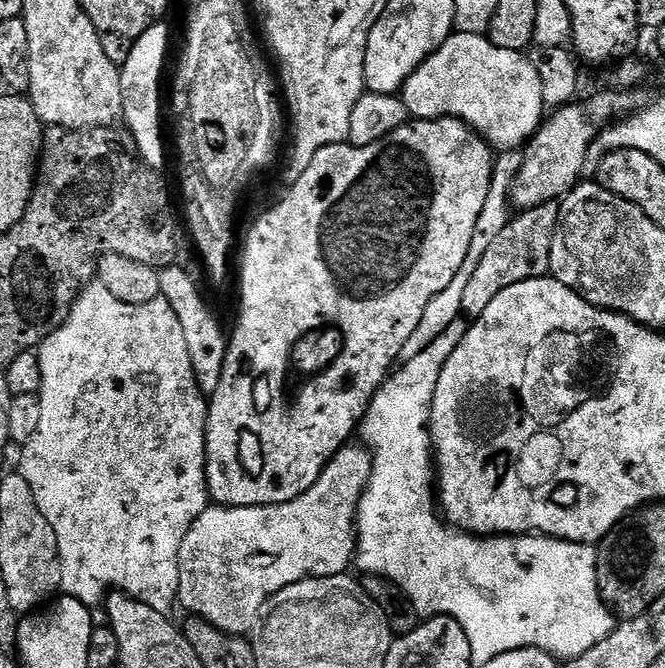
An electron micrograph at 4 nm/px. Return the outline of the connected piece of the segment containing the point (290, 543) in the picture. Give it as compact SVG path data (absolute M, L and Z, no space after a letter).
M345 446L341 448L333 456L332 461L322 470L318 482L314 482L314 486L310 486L310 490L306 490L306 494L302 494L290 502L286 502L285 504L259 504L253 508L209 506L196 519L194 526L190 526L186 538L182 538L182 550L178 554L179 607L181 609L184 607L188 611L188 614L191 614L193 617L210 622L218 630L229 632L231 636L244 636L251 633L257 627L258 621L264 611L264 603L274 594L278 594L278 590L282 590L288 584L293 584L299 580L310 580L313 576L339 576L347 573L353 567L356 554L356 507L360 504L362 494L368 488L368 479L372 473L372 457L369 449L364 446L359 446L360 448L352 447Z

